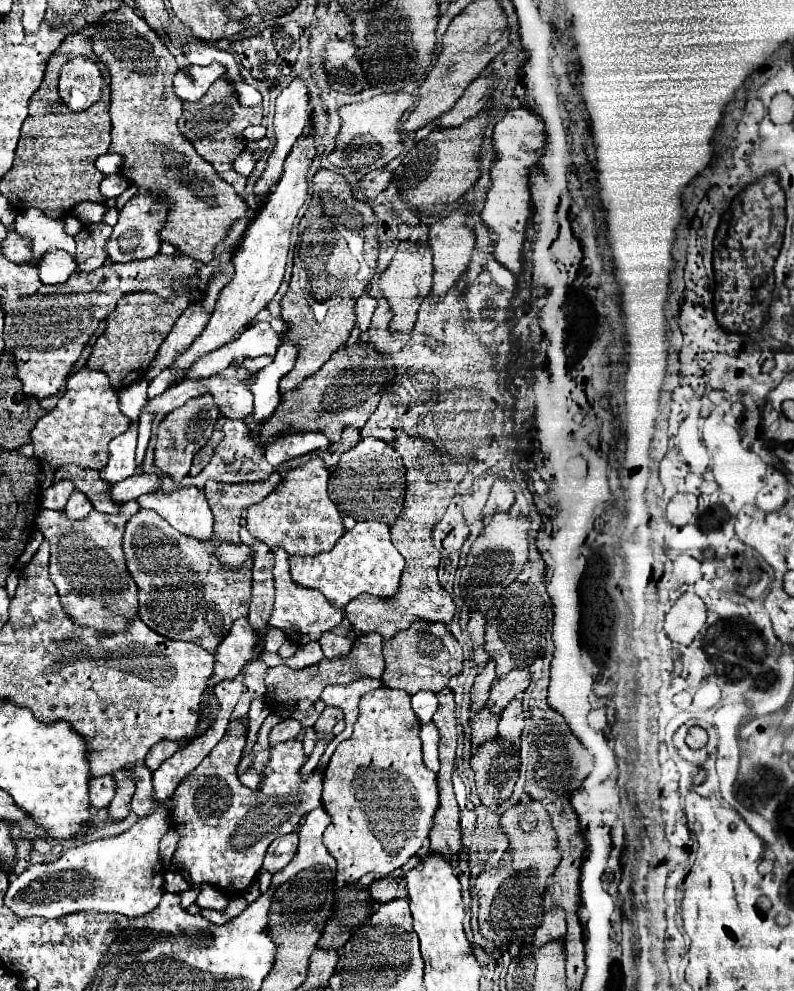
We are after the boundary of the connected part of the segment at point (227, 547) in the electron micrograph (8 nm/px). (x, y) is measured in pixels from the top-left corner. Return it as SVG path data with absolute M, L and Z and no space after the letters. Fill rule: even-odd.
M218 543L216 549L214 549L214 555L218 557L218 561L224 565L224 567L230 567L230 569L240 569L252 555L254 555L254 549L246 543Z

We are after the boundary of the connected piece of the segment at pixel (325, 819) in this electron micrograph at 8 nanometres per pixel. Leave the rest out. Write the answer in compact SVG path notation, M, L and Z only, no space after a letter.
M322 807L312 809L306 815L306 821L300 825L298 835L300 835L300 845L294 855L294 859L276 875L280 877L294 877L302 869L312 869L312 867L334 867L336 871L336 859L326 851L322 843L322 833L328 827L330 817Z

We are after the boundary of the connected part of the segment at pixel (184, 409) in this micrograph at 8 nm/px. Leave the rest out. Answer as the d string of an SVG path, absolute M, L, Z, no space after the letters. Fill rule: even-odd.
M208 393L200 395L196 399L188 399L182 407L178 407L172 413L168 413L162 419L162 423L158 425L158 441L156 441L156 451L154 451L156 469L162 471L162 475L170 477L176 483L182 481L188 475L188 471L190 471L194 455L210 439L218 413L220 411L218 411L218 407L214 403L214 397L208 395Z

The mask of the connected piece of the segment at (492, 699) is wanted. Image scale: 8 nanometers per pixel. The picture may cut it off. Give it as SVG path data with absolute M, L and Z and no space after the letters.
M510 671L504 679L498 679L488 697L488 709L492 713L504 711L504 707L514 699L524 693L524 689L530 685L530 675L526 671Z

